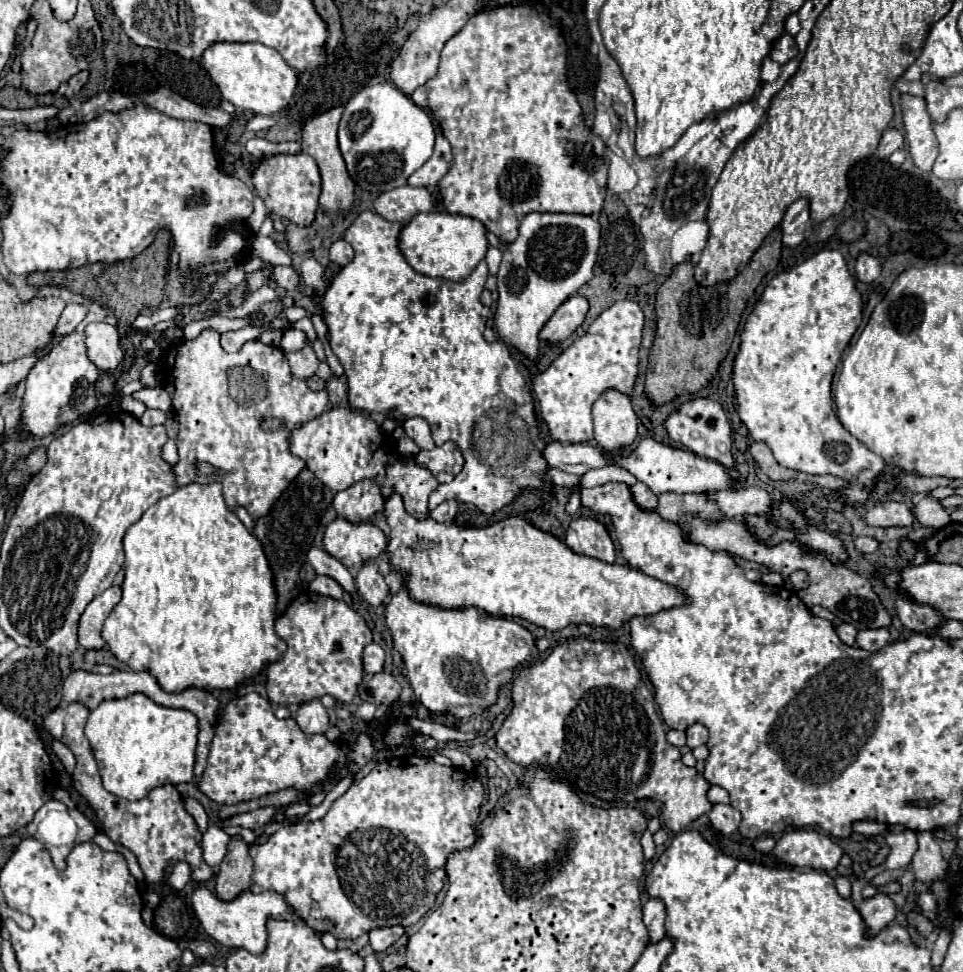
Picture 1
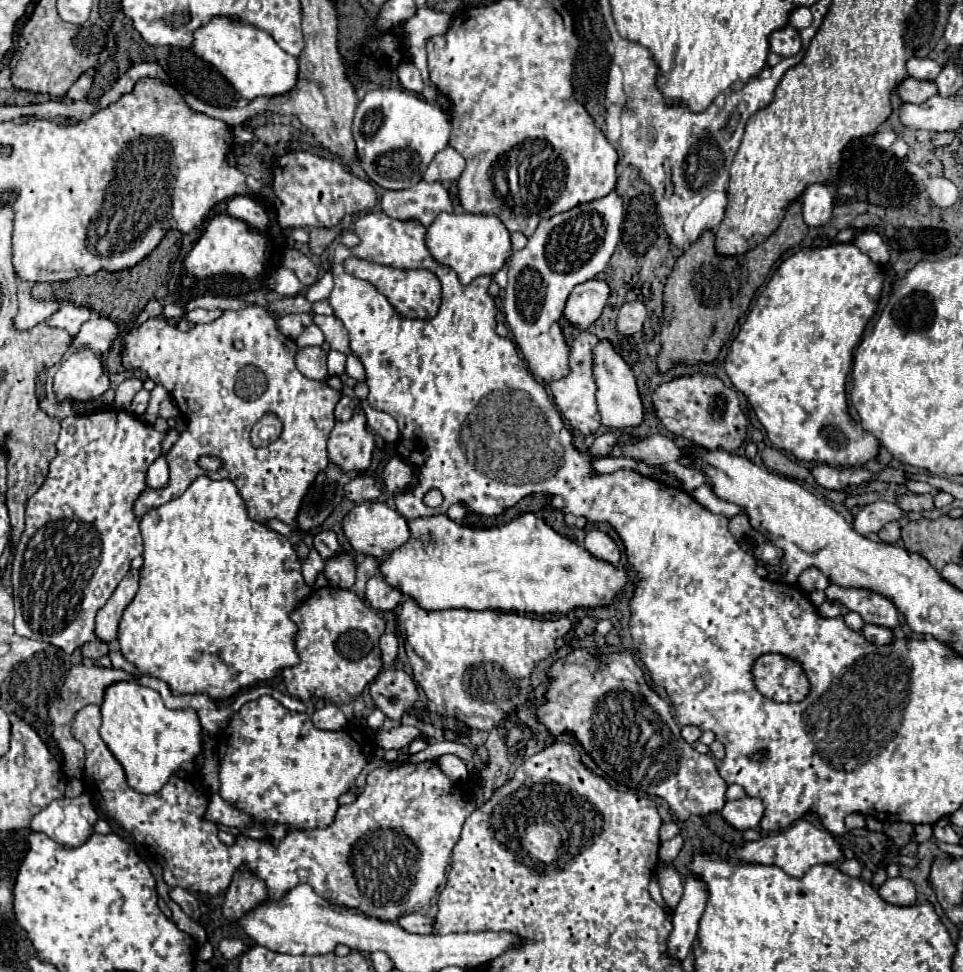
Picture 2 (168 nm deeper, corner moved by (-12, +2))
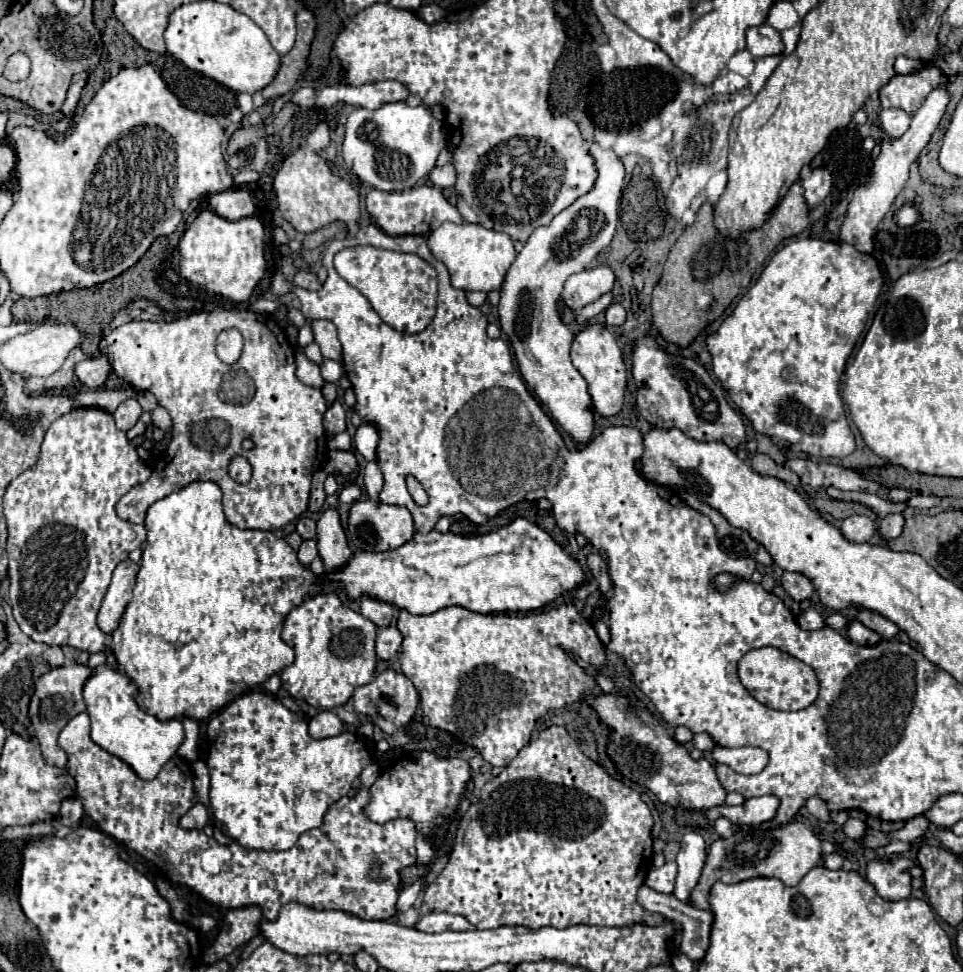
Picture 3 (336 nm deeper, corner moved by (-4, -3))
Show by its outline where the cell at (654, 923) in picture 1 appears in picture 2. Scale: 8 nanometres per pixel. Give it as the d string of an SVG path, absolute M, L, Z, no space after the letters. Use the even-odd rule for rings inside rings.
M659 866L657 868L657 880L661 886L661 894L667 902L669 908L677 906L677 900L681 900L681 892L683 892L683 876L671 866Z

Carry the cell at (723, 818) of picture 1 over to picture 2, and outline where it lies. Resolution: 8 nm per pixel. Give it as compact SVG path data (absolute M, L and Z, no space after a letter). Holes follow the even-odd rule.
M743 798L743 800L733 800L727 802L721 810L721 816L735 826L737 830L747 830L747 828L757 828L761 818L765 814L765 804L759 798Z

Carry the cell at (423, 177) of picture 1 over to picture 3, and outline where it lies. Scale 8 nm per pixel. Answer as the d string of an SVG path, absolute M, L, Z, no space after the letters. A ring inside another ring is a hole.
M451 163L443 165L443 167L433 167L431 173L429 173L429 181L439 187L439 189L445 189L445 187L453 187L455 185L455 169Z

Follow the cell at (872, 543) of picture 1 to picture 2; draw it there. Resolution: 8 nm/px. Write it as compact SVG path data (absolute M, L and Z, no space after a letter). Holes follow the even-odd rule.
M893 520L893 522L885 524L885 526L881 528L881 532L879 532L879 538L881 538L883 542L895 544L895 542L901 538L901 524L899 524L897 520Z

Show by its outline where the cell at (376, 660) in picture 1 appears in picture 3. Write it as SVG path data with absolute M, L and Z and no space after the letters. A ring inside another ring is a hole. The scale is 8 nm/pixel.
M395 625L391 627L385 627L377 633L377 641L375 641L375 651L377 651L377 657L379 659L391 659L399 653L399 647L401 647L401 633Z

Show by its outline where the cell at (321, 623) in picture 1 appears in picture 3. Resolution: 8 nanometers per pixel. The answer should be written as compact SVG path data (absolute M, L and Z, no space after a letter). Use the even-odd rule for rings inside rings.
M319 593L295 607L283 625L283 641L295 651L295 661L281 671L281 687L315 709L345 705L353 691L373 679L377 625L345 607L335 593Z

